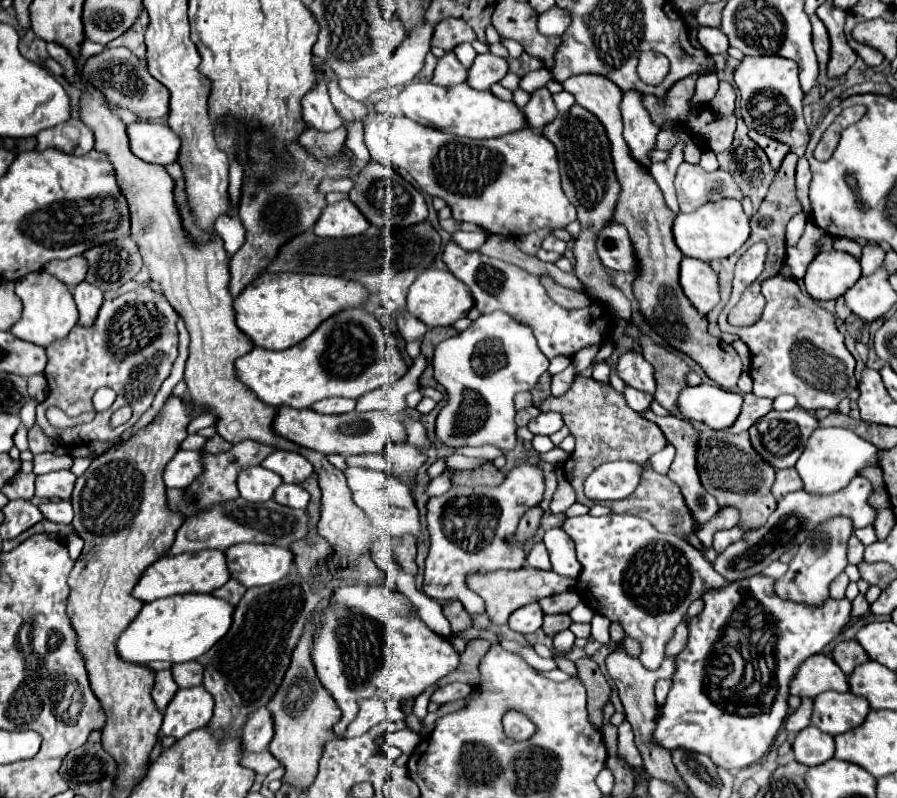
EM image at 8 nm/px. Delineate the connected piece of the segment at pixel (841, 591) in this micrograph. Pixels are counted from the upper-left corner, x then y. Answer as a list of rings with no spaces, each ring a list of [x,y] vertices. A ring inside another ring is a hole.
[[[844,572],[840,573],[830,585],[830,596],[834,599],[844,598],[849,582],[848,576]]]

